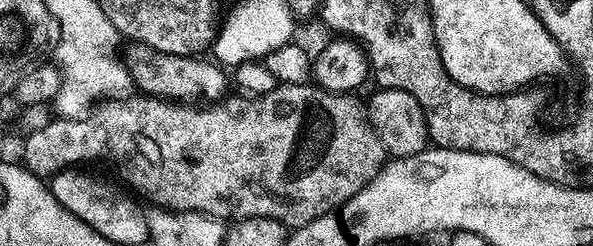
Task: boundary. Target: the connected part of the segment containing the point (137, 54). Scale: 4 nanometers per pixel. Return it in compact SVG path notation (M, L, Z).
M130 43L123 62L132 76L136 89L147 95L154 97L159 92L163 94L175 94L181 98L192 97L193 101L199 102L199 90L204 90L211 102L217 102L225 90L224 69L213 63L205 62L203 58L194 55L163 53L153 49L152 46L143 43Z

